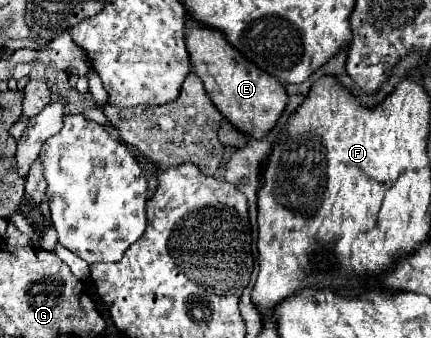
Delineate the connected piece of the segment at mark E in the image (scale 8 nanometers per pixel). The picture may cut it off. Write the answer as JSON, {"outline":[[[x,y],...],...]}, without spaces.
{"outline":[[[186,20],[186,48],[190,52],[190,64],[194,74],[202,80],[208,96],[214,106],[226,116],[226,120],[246,136],[256,140],[264,138],[282,116],[288,94],[280,80],[266,74],[250,60],[242,58],[238,50],[234,50],[220,32],[212,32],[194,20]]]}

